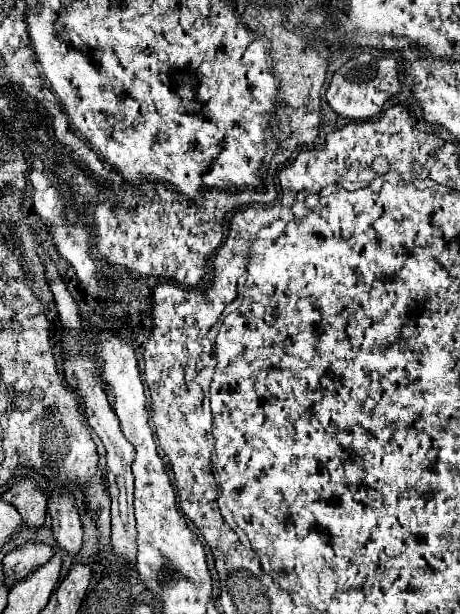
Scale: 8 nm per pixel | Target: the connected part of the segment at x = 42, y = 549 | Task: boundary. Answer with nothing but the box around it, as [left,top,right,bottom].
[3,543,53,589]

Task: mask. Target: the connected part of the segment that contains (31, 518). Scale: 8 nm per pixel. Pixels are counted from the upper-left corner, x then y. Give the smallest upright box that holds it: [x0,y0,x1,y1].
[1,479,49,529]

